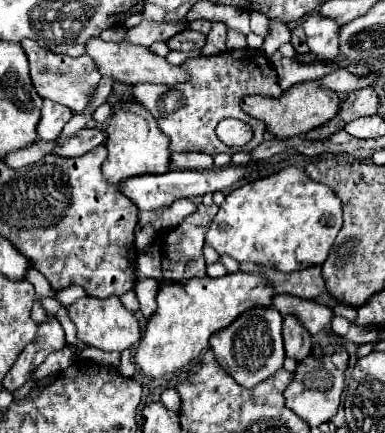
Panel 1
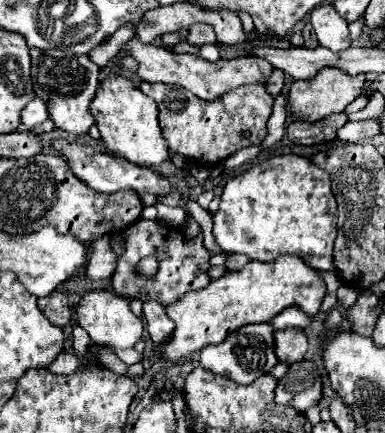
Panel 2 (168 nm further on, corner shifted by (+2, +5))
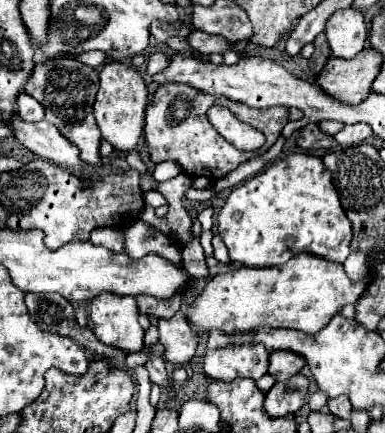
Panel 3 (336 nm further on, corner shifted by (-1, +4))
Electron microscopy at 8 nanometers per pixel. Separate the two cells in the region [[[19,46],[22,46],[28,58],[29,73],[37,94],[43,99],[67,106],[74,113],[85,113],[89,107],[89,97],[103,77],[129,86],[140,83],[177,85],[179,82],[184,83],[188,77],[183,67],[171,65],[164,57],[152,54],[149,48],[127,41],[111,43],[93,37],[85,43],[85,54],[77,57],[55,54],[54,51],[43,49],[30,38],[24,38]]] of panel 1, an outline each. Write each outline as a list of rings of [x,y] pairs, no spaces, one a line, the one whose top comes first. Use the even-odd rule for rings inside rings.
[[[100,37],[90,38],[85,43],[85,55],[93,59],[102,77],[112,78],[123,85],[133,86],[140,83],[177,85],[179,82],[184,83],[188,77],[183,67],[171,65],[164,57],[152,54],[149,48],[127,41],[111,43],[104,42]]]
[[[24,38],[19,46],[22,46],[28,58],[29,73],[37,94],[40,94],[43,99],[67,106],[67,109],[74,113],[85,113],[85,109],[89,107],[89,97],[103,78],[93,59],[85,54],[77,57],[55,54],[54,51],[43,49],[30,38]]]

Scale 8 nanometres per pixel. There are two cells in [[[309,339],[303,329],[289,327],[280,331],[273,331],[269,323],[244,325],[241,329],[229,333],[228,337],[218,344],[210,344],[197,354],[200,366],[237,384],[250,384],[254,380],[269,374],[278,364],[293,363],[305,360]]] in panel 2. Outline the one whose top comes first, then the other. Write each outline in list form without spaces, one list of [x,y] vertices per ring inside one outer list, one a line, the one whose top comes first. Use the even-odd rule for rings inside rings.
[[[269,323],[244,325],[241,329],[229,333],[228,337],[218,344],[210,344],[197,354],[200,366],[237,384],[250,384],[254,380],[269,374],[278,364],[274,350],[274,332]]]
[[[289,327],[275,331],[273,338],[274,350],[280,363],[291,366],[293,363],[305,360],[309,339],[303,329]]]

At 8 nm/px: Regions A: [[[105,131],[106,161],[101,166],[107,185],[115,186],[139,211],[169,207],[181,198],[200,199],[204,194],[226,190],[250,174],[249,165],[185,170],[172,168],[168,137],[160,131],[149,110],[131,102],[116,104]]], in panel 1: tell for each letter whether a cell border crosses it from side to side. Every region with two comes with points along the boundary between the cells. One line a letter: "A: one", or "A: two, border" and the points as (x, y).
A: two, border (172, 168), (163, 173), (143, 173), (140, 176), (129, 177), (119, 184), (119, 188)

